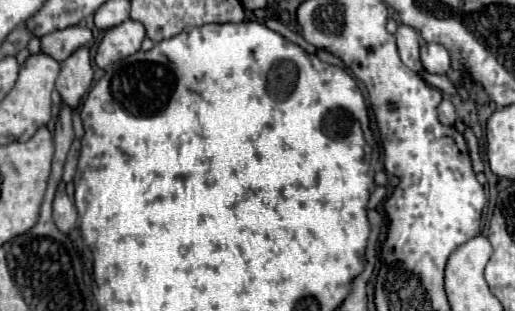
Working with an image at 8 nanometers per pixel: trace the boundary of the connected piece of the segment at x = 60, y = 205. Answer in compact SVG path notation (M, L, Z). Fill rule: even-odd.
M57 191L53 199L53 221L57 223L57 229L63 233L69 233L75 227L77 209L73 199L69 199L65 191Z

